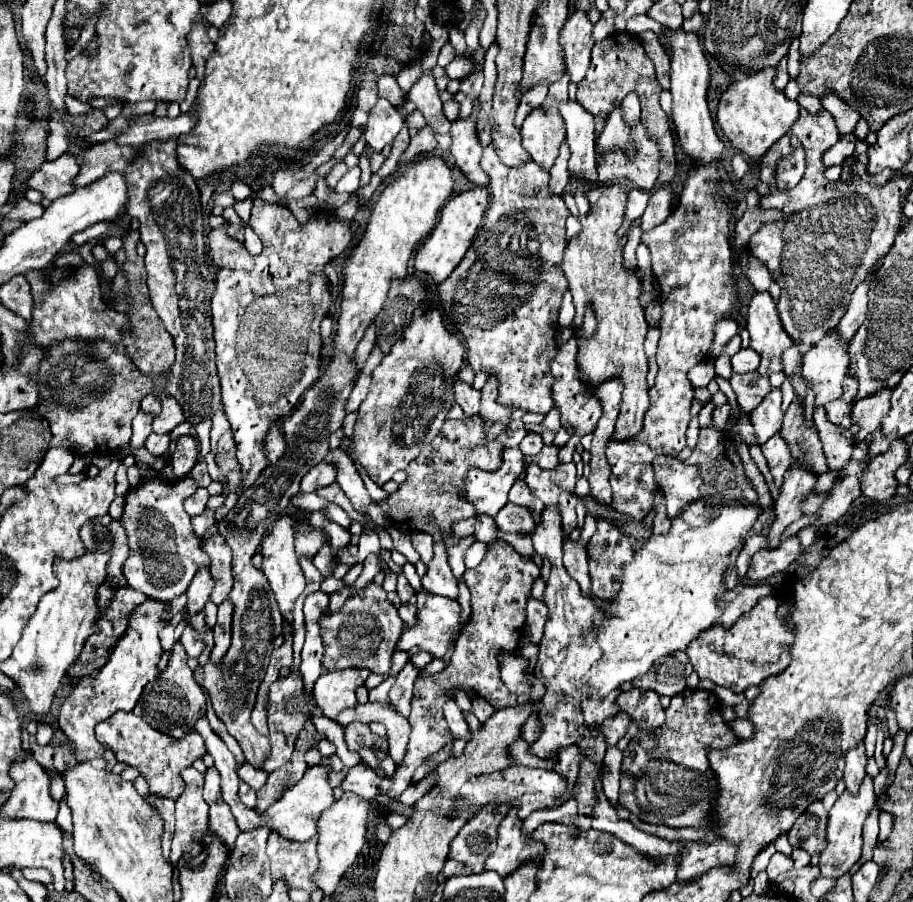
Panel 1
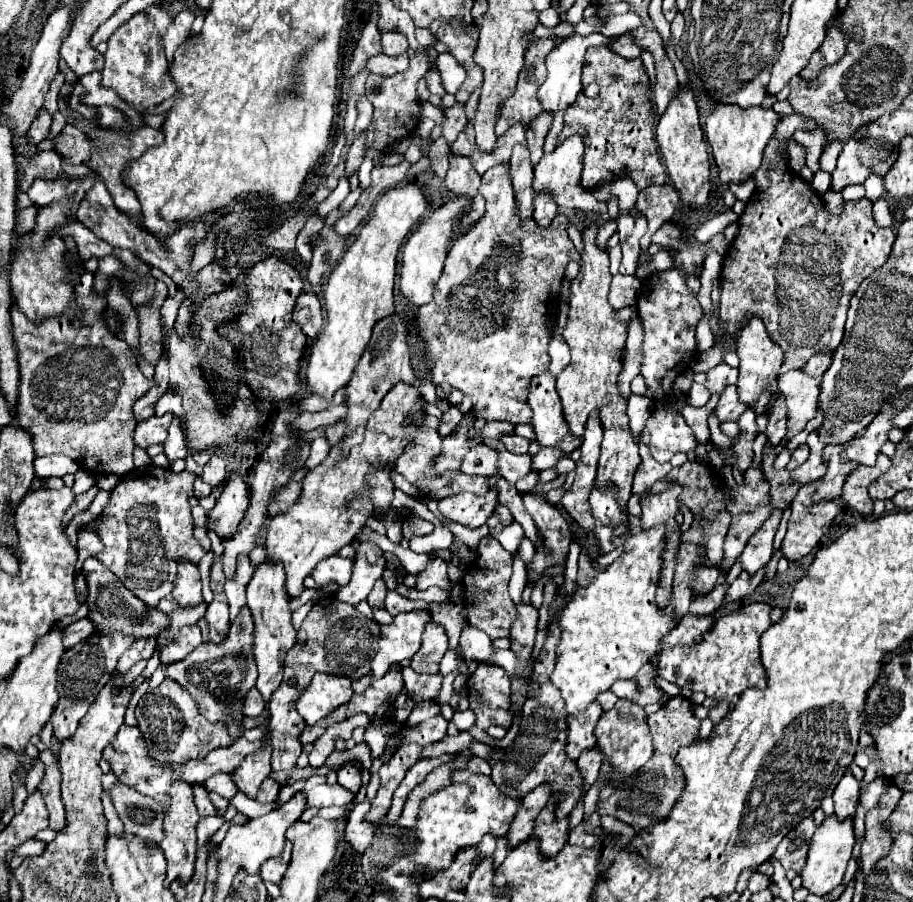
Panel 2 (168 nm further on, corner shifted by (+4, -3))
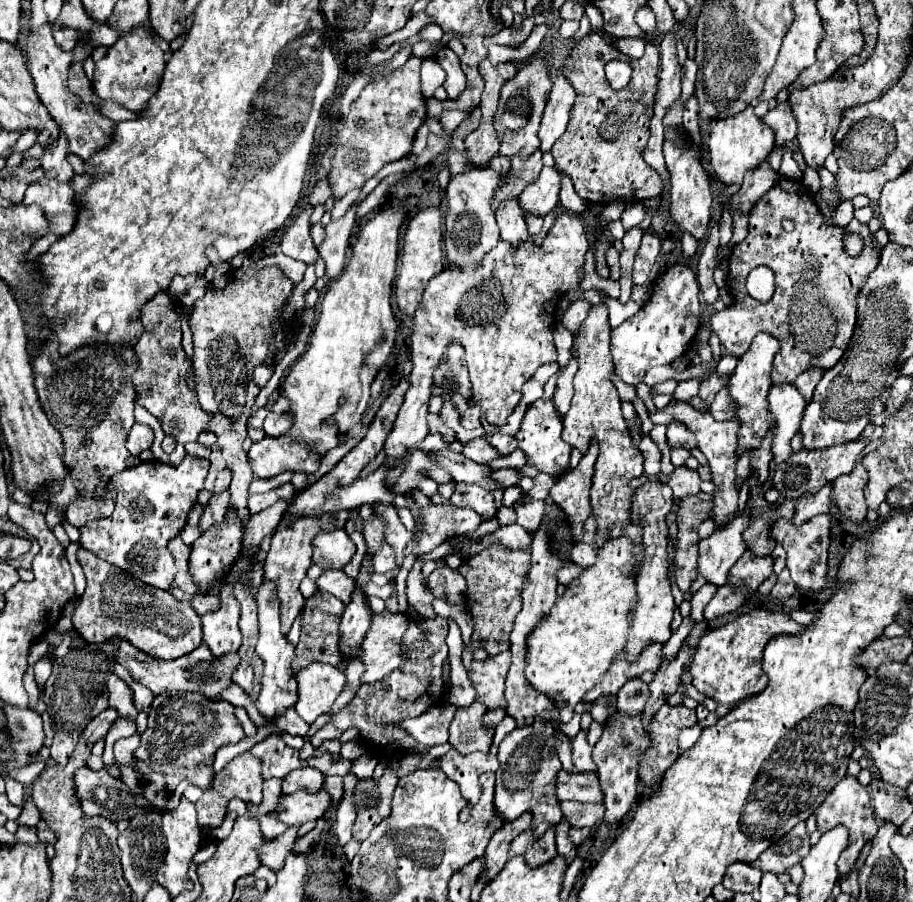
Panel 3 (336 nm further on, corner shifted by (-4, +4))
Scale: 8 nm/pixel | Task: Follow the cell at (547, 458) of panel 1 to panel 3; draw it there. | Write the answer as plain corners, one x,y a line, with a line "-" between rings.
480,437
480,439
470,439
470,441
464,445
462,453
464,453
468,459
476,461
476,463
488,463
488,461
492,461
492,459
500,459
498,451
492,451
490,443
486,443
484,437

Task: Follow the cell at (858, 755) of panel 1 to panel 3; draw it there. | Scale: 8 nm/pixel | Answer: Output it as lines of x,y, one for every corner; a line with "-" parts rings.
844,777
830,791
830,795
824,799
824,803
816,809
816,827
818,827
818,831
824,833
824,831
828,831
828,829
832,829
836,825
844,825
848,829
848,845
842,851
842,857
838,859
838,873
840,873
840,877
844,877
854,869
862,847
866,843
870,843
874,839
874,833
878,831
878,821
874,817
872,797
868,793
868,787
862,787
856,777

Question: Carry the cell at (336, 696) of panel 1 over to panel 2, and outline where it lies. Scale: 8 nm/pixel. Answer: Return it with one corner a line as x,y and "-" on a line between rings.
318,674
298,698
296,708
300,716
306,720
306,724
312,726
322,718
326,718
338,706
350,702
352,694
354,692
350,678
334,674

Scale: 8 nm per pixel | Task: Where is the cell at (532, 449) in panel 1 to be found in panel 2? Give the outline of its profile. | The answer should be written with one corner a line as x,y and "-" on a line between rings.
516,434
502,436
502,442
504,442
506,450
510,450
514,454
526,454
528,448
530,448
530,440
528,438
522,438
522,436
516,436

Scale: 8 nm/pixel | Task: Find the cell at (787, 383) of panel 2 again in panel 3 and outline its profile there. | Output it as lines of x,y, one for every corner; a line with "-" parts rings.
792,383
772,385
768,393
768,409
772,421
772,459
774,463
786,461
790,457
790,441
798,433
802,413
806,409
806,399
796,391

